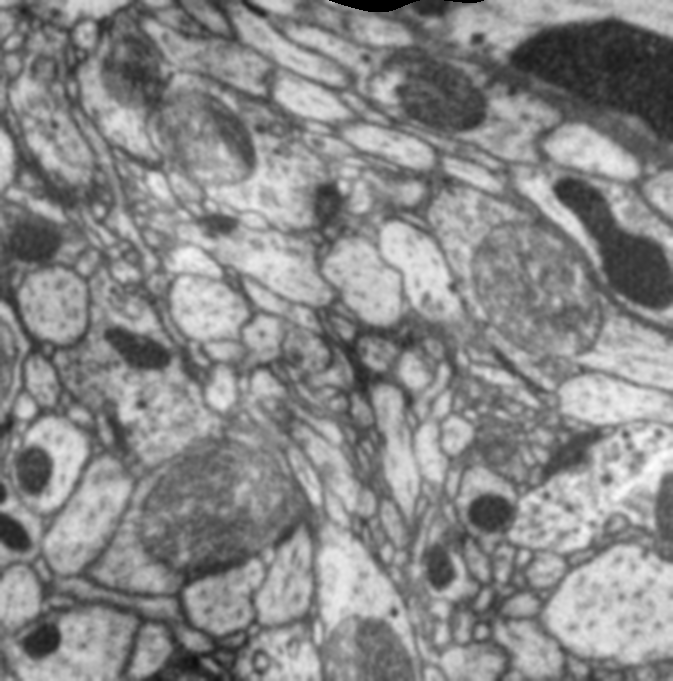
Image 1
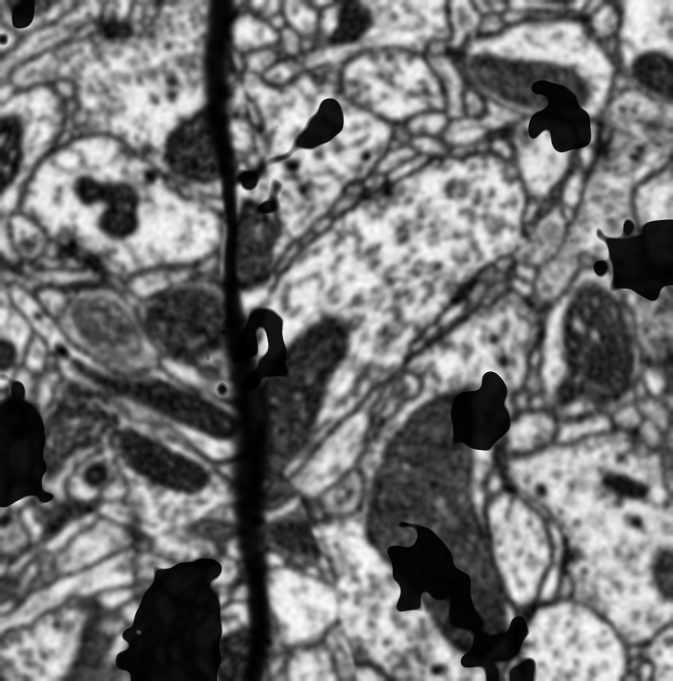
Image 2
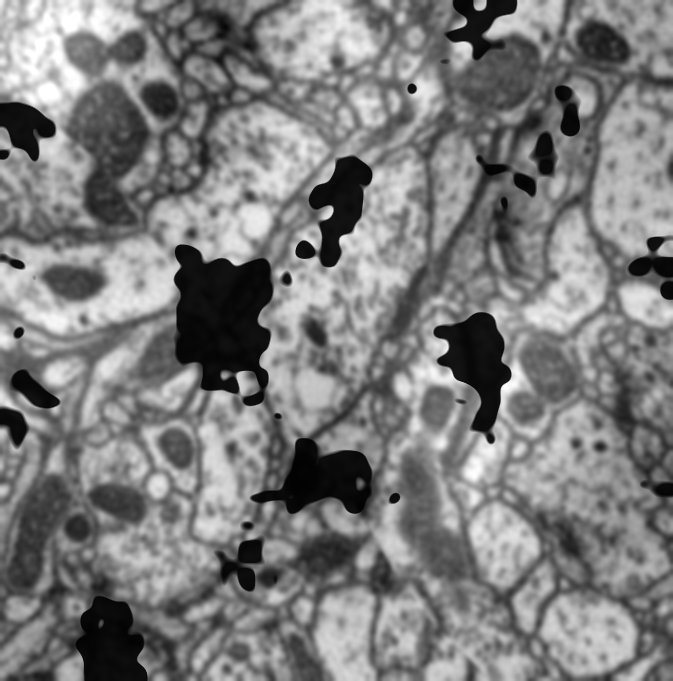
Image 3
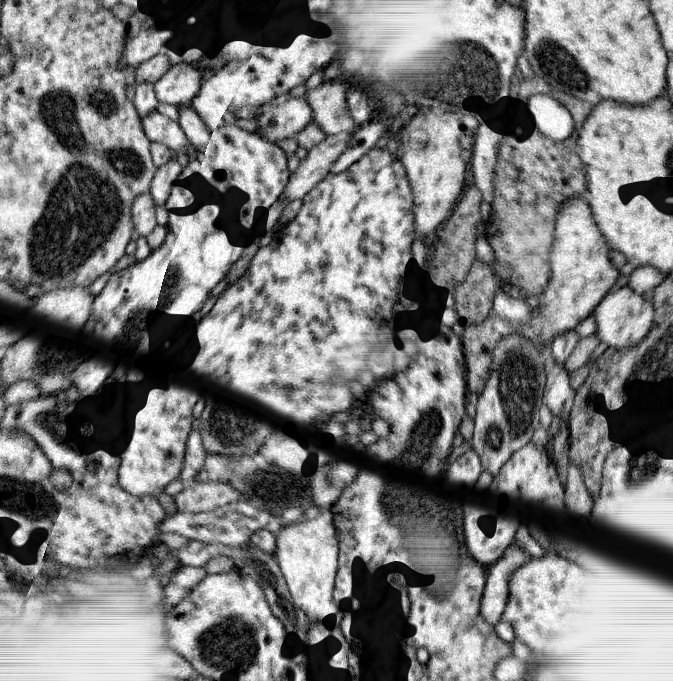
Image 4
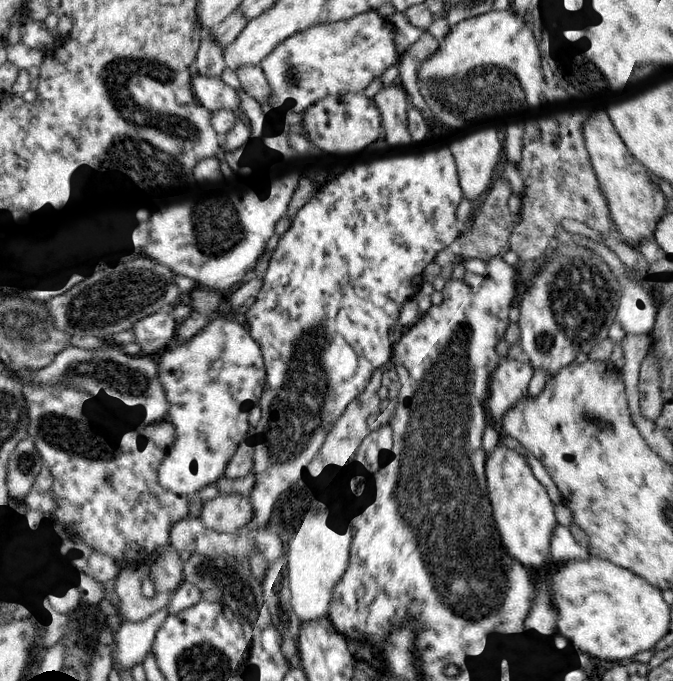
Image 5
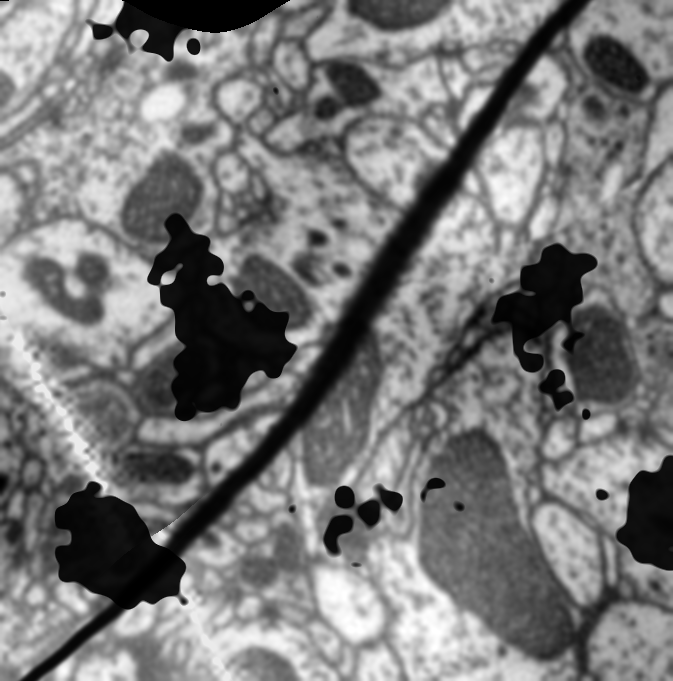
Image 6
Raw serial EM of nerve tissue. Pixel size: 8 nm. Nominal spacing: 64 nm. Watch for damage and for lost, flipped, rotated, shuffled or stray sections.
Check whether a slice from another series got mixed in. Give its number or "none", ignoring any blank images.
1

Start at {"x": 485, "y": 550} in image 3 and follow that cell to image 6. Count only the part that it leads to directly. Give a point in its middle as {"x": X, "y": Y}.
{"x": 570, "y": 546}

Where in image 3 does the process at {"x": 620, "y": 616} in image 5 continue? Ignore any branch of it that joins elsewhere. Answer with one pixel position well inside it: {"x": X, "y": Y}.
{"x": 588, "y": 635}

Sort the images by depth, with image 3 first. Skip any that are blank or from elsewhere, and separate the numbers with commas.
3, 4, 5, 2, 6

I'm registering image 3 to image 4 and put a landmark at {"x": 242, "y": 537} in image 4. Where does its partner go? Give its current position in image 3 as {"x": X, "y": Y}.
{"x": 282, "y": 596}

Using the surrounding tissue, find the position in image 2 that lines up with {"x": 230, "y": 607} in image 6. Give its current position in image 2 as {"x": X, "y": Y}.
{"x": 233, "y": 590}

